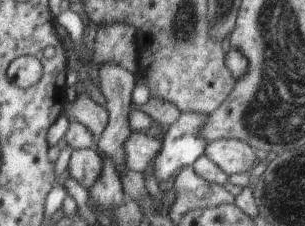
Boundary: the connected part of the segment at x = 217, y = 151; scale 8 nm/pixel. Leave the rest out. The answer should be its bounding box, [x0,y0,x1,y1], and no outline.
[206,138,255,176]

